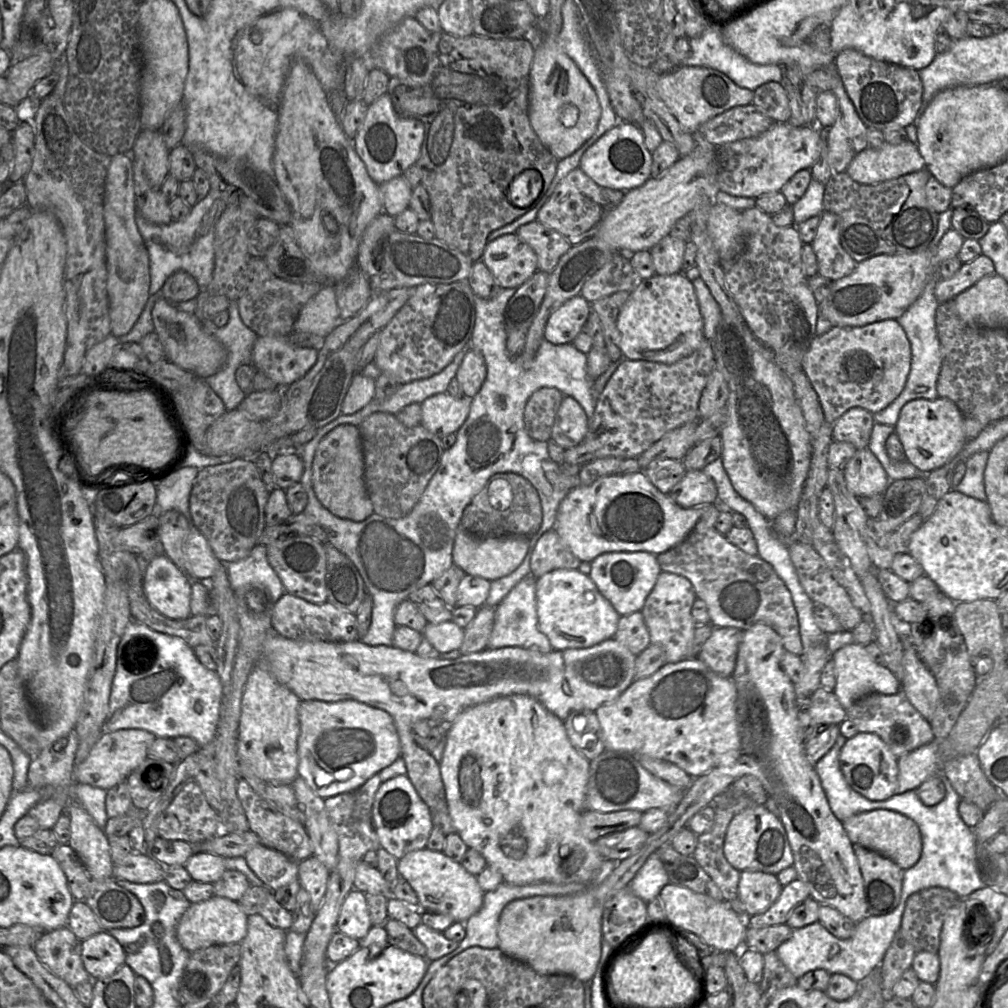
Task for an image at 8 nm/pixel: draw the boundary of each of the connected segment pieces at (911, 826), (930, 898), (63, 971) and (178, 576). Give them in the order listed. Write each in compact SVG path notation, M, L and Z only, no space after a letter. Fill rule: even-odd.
M872 810L855 814L842 821L852 844L878 852L896 863L902 870L913 867L922 853L922 838L916 823L907 816L892 810Z
M941 887L923 889L908 898L900 931L917 952L938 953L944 919L959 900L955 892Z
M68 927L45 932L33 946L39 960L71 987L92 981L81 957L82 941Z
M164 554L148 562L143 587L148 602L163 616L173 620L191 616L192 580Z

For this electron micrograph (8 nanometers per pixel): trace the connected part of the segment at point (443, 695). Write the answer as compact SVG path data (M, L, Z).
M274 630L271 631L263 645L262 645L262 654L260 659L258 660L257 665L260 663L265 663L267 665L267 669L273 675L273 677L282 685L287 687L293 693L295 693L301 701L307 700L317 700L323 702L339 702L345 700L354 700L364 704L367 704L372 707L379 708L385 712L387 712L394 720L398 736L400 742L400 756L404 760L406 768L407 768L407 776L414 786L415 790L421 797L421 799L425 802L428 808L431 811L434 811L437 807L442 807L446 803L445 797L445 789L443 785L443 781L440 775L440 764L435 761L435 759L431 756L431 754L419 747L412 735L411 735L411 727L418 720L426 720L432 725L450 725L464 710L467 708L487 702L497 697L509 696L513 694L524 694L529 695L536 700L538 700L548 711L556 715L562 721L566 720L571 713L577 713L582 711L596 711L600 706L610 703L617 699L635 680L635 661L636 657L630 650L624 645L620 644L614 638L610 638L605 640L597 645L594 645L589 648L572 648L565 650L552 650L548 653L542 653L538 650L527 649L521 647L504 647L504 648L496 648L490 649L487 648L484 651L460 655L455 659L432 659L432 658L422 658L418 656L416 653L411 653L408 651L401 650L396 647L390 646L369 646L361 642L360 640L352 641L352 642L326 642L326 641L295 641L291 639L284 638L277 634Z

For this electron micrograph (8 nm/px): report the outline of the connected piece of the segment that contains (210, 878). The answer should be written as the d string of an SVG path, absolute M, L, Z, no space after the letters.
M195 852L184 867L193 880L214 884L227 869L227 858L207 852Z

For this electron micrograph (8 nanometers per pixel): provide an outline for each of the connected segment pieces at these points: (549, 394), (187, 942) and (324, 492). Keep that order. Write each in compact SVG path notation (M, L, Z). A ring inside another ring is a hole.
M541 387L527 400L523 421L526 433L534 440L547 442L564 395L555 388Z
M214 894L208 900L191 903L179 921L177 939L189 952L209 946L241 943L247 935L247 919L238 902Z
M340 425L319 443L313 460L312 487L319 502L339 518L362 522L374 513L364 482L364 456L358 427Z

